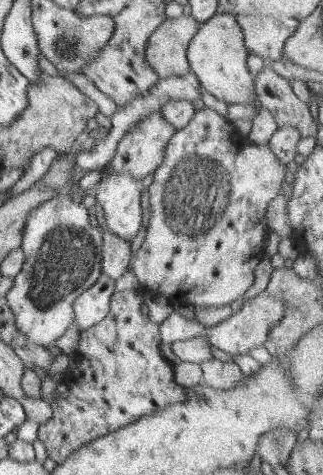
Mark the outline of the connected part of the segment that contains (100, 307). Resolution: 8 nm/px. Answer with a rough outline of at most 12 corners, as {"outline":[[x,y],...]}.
{"outline":[[102,274],[76,297],[74,324],[94,327],[108,314],[115,280]]}

